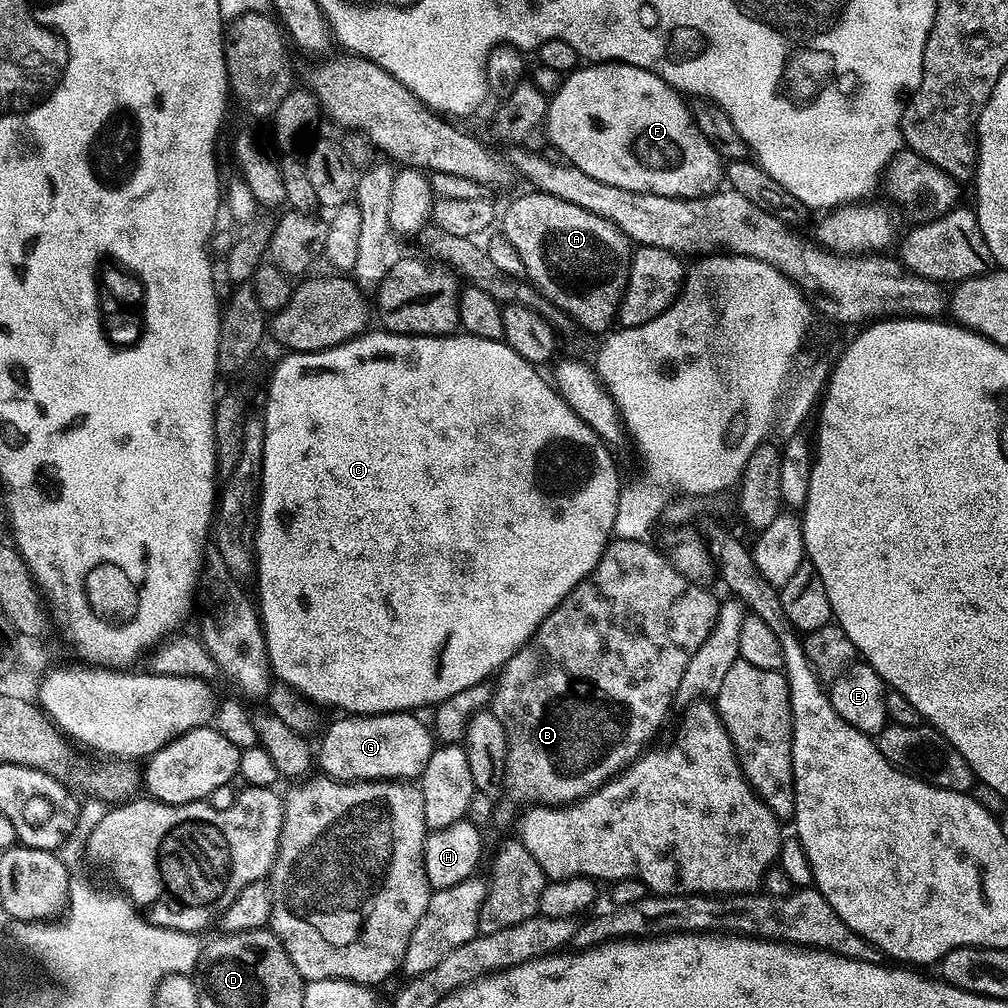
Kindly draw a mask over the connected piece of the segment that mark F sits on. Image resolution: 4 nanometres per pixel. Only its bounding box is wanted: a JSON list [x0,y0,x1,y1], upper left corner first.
[546,62,722,198]

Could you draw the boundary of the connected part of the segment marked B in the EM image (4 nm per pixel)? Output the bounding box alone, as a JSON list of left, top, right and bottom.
[490,540,721,806]

